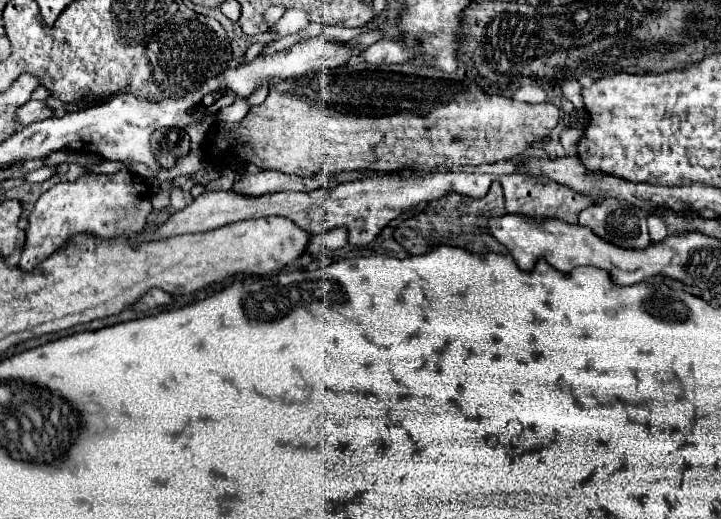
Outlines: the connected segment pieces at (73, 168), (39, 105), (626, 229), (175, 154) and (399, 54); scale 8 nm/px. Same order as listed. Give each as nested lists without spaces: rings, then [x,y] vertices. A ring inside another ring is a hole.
[[[63,163],[63,165],[57,167],[57,173],[59,173],[61,177],[65,177],[67,181],[75,181],[77,177],[85,175],[87,169],[83,169],[81,165],[67,165],[67,163]]]
[[[29,101],[17,111],[17,119],[19,119],[19,123],[23,123],[23,127],[27,127],[35,121],[49,119],[49,117],[53,117],[53,109],[47,107],[43,101]]]
[[[605,199],[583,209],[579,225],[587,225],[597,237],[623,249],[645,249],[651,243],[647,215],[621,199]]]
[[[157,129],[153,133],[153,153],[161,167],[169,169],[175,165],[177,159],[189,153],[189,135],[183,129]]]
[[[381,39],[375,45],[367,47],[365,51],[361,51],[359,59],[371,67],[379,67],[379,65],[389,65],[389,63],[407,63],[411,59],[413,53],[409,53],[401,41],[397,39]]]

